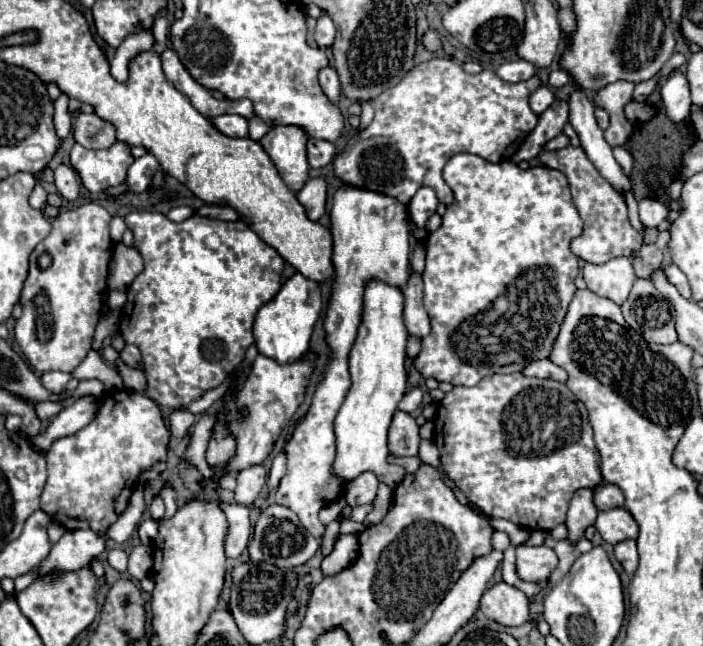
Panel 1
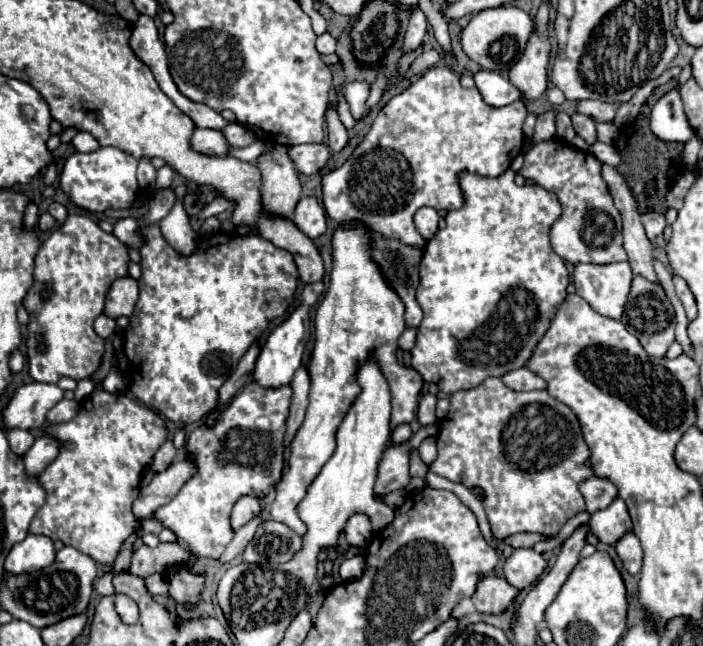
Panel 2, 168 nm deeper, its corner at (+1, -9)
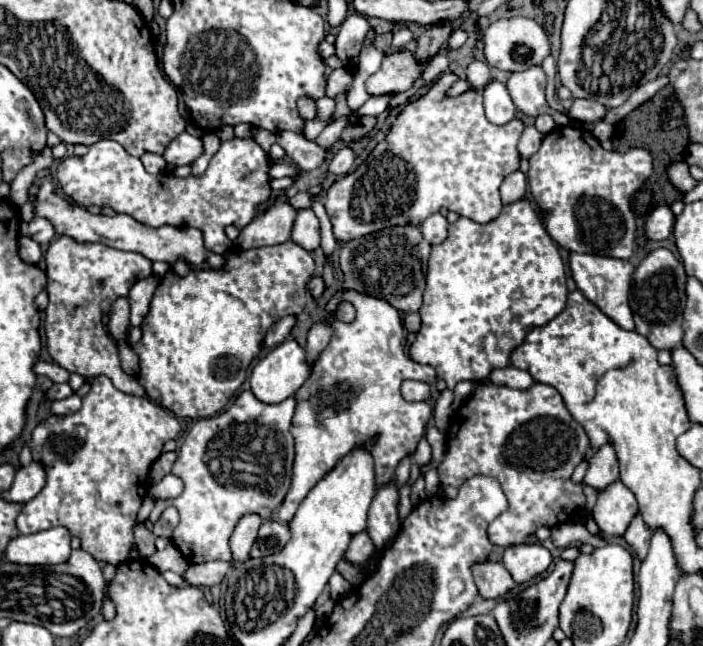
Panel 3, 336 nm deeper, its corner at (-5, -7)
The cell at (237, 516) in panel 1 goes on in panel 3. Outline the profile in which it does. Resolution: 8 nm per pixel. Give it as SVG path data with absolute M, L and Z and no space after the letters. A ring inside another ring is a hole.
M246 390L232 402L228 410L210 418L202 418L190 428L178 452L178 460L172 468L172 474L184 482L184 492L174 500L158 500L150 514L150 522L156 522L158 514L164 512L164 508L168 506L174 506L180 512L180 524L174 530L172 540L176 548L182 552L182 556L188 560L188 564L200 564L210 560L230 562L232 558L228 540L238 520L246 514L258 514L264 520L268 520L272 510L276 510L282 504L290 488L292 462L294 462L294 440L290 434L294 406L296 406L294 398L288 398L278 406L270 406L258 402L254 394Z

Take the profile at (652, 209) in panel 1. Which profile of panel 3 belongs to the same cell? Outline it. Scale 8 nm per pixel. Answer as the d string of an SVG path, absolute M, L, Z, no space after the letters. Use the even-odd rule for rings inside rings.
M658 206L646 220L646 238L666 240L674 230L674 220L670 206Z

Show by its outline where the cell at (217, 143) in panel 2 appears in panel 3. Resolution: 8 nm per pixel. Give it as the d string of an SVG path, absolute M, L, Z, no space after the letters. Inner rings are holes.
M188 132L178 134L164 150L164 160L172 166L192 164L202 154L202 140L190 136Z

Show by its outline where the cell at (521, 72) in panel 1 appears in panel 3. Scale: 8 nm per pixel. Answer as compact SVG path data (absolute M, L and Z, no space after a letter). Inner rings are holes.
M492 80L490 86L486 86L486 90L482 92L482 96L484 96L486 118L492 124L502 126L502 124L508 124L516 116L514 102L512 102L512 98L510 98L510 94L502 82Z

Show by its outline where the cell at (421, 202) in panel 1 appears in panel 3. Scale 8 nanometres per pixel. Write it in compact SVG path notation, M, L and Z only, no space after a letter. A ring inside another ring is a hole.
M438 212L438 214L432 214L430 218L426 218L422 224L420 224L420 230L422 230L422 236L424 240L428 240L432 246L440 244L446 240L446 234L448 234L448 220Z

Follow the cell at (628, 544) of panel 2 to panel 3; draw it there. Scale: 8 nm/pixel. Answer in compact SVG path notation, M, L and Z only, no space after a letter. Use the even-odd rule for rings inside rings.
M636 514L636 516L632 518L628 530L624 532L626 542L636 550L636 554L638 554L640 560L646 556L646 550L648 550L648 546L650 546L650 534L652 534L652 530L650 530L650 526L642 520L642 514Z

